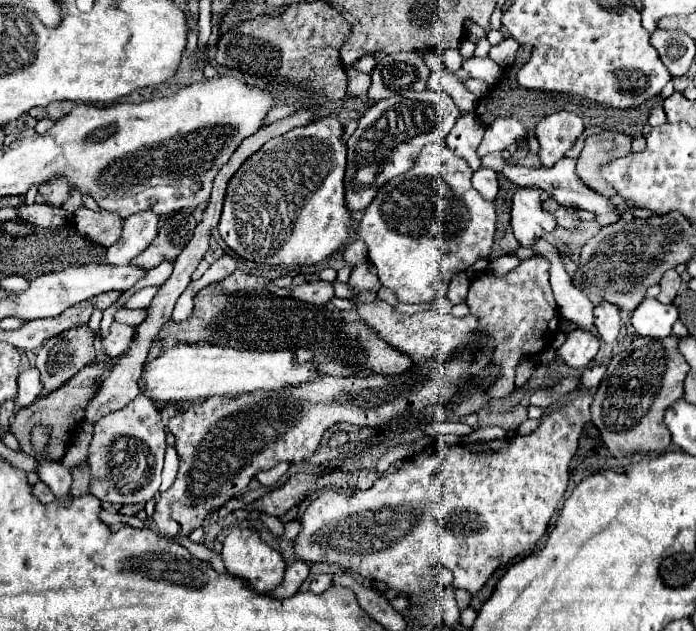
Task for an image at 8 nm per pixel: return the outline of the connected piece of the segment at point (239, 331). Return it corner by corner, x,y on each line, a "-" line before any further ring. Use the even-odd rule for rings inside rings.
205,287
195,295
195,309
189,319
181,323
169,321
157,335
155,341
161,341
163,347
171,347
177,343
215,343
215,345
227,345
237,349
311,349
313,359
319,363
321,371
327,375
339,375
339,377
351,377
351,375
369,375
369,373
383,373
383,375
397,375
411,367
409,355
401,355
401,351
393,351
385,341
379,339
379,335
373,331
373,327
367,327
361,321
349,323
349,321
337,321
333,319
333,313
329,313
327,307
309,305
305,301
293,299
293,297
279,297
269,291
239,291
233,295
223,295
217,287

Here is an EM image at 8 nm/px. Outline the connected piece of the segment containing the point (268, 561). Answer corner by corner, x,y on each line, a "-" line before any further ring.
233,529
225,543
223,543
223,551
221,551
221,557
225,561
225,567
231,575
237,575
237,577
243,577
249,581
249,585
261,593
265,591
271,591
275,589
281,579
283,579
283,573
285,573
285,561
281,557
279,551
271,549
269,545
265,545
261,539
259,539
259,533
253,531
253,529

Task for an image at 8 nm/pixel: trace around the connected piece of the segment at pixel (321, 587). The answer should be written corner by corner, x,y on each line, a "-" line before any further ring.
315,575
313,579
311,579
311,591
313,593
323,593
327,587
331,585
331,575

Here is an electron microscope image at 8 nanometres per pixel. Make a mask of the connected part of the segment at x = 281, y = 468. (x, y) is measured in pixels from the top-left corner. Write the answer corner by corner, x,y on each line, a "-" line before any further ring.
281,461
279,465
275,465
273,469
265,469
265,471
259,471
255,477
259,479
259,483
261,485
275,485
281,477
283,477
283,473
289,469
289,465
285,463
285,461

